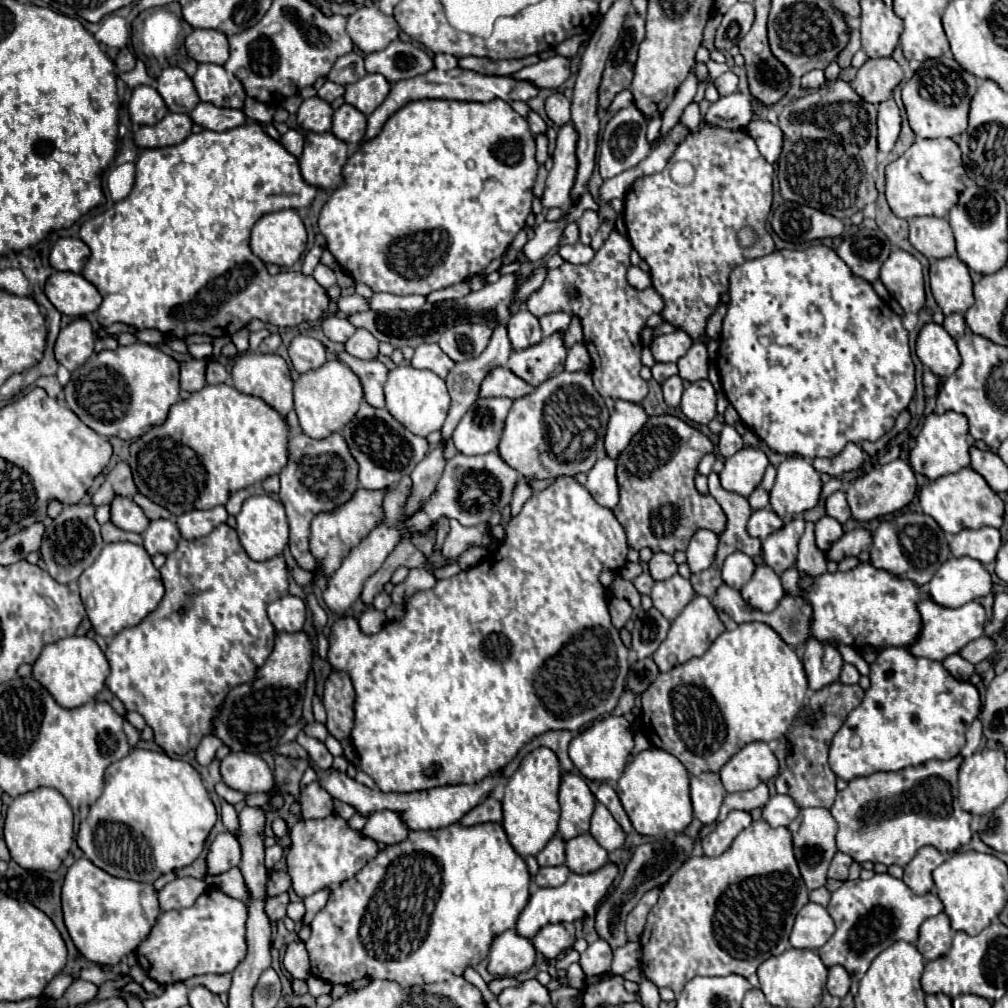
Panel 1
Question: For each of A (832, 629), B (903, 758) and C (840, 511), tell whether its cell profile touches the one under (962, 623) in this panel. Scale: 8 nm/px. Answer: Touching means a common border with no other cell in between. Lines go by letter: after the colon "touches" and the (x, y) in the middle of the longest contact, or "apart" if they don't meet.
A: touches (920, 621)
B: touches (922, 657)
C: apart

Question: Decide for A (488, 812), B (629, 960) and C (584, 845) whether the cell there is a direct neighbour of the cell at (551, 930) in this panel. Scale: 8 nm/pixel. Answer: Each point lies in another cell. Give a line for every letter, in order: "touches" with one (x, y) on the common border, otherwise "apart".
A: apart
B: apart
C: apart

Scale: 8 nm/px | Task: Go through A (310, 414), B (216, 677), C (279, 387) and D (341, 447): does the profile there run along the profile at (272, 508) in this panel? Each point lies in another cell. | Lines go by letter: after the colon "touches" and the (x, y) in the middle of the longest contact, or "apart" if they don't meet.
A: apart
B: touches (248, 554)
C: apart
D: touches (287, 520)

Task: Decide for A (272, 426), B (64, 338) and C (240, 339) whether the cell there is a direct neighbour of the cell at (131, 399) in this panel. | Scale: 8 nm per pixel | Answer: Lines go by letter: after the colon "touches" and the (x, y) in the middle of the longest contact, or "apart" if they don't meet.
A: touches (157, 425)
B: touches (83, 363)
C: apart

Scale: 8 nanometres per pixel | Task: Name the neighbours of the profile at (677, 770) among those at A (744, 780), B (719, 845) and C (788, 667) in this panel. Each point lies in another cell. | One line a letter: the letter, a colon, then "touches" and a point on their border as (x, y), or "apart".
A: apart
B: apart
C: touches (674, 757)

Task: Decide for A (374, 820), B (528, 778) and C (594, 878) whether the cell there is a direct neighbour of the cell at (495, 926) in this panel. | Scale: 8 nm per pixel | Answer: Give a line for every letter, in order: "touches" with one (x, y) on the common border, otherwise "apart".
A: touches (398, 842)
B: touches (510, 842)
C: touches (524, 907)

